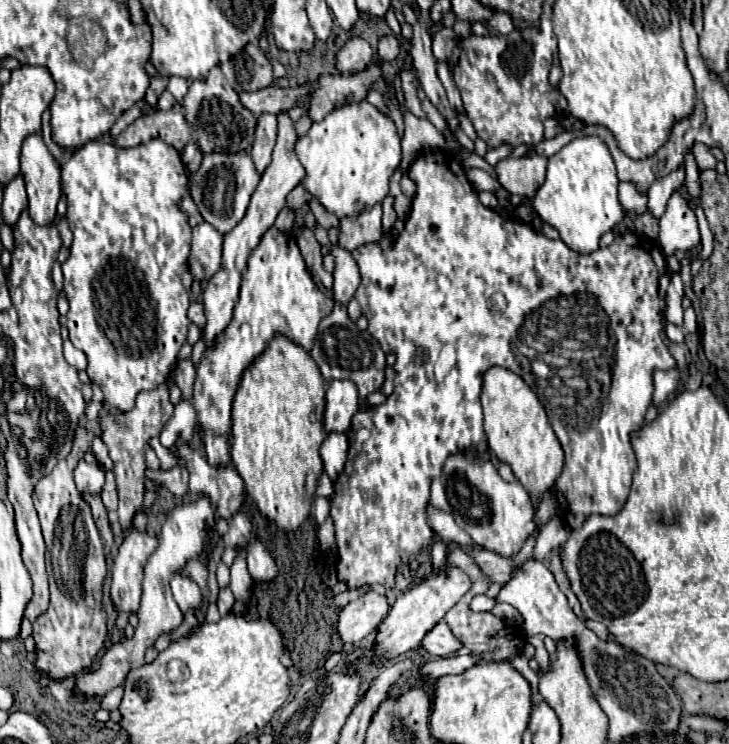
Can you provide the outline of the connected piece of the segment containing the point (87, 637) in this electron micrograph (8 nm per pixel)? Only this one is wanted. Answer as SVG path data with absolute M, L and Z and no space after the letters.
M96 548L90 550L86 558L86 594L90 594L90 604L84 604L84 606L74 604L74 600L70 600L68 596L62 596L62 592L58 590L52 578L50 554L46 558L46 566L48 566L48 580L50 580L50 606L32 624L34 626L32 638L36 640L36 654L38 654L36 668L48 674L50 678L62 680L66 676L76 676L88 670L98 658L98 654L104 650L104 642L108 636L106 612L102 610L102 584L106 576L106 560L102 550L96 550Z

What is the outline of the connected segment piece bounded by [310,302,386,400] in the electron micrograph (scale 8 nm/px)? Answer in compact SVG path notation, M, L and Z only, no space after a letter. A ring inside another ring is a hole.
M336 302L334 310L326 318L322 318L310 356L320 366L326 380L352 380L358 386L360 400L366 400L368 394L376 392L384 384L384 350L378 346L378 340L374 340L368 332L358 330L358 326L348 318L346 306L340 302Z

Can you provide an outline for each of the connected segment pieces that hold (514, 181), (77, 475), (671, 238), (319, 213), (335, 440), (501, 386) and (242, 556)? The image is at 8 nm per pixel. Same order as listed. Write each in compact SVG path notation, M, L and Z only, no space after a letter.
M526 154L522 158L504 158L496 164L498 182L512 194L532 198L546 178L548 160L540 154Z
M82 460L74 468L74 482L80 492L100 494L102 486L104 486L104 470L98 464L90 464L90 462Z
M674 190L664 216L660 218L660 250L664 256L672 256L676 250L694 250L700 244L698 222L694 210L680 190Z
M312 200L312 202L310 202L310 210L314 212L314 216L316 216L316 220L318 220L318 224L320 224L322 228L326 228L326 230L330 230L330 228L340 230L340 220L338 220L334 214L324 212L324 210L322 210L322 206L320 206L316 200Z
M328 434L328 438L322 442L320 456L324 460L324 470L330 476L330 480L336 480L342 472L342 466L346 462L346 450L348 450L348 436L346 434Z
M500 366L486 370L482 378L482 410L484 410L484 430L488 446L500 462L506 462L518 482L528 490L528 494L544 494L550 490L562 472L564 452L550 430L546 410L540 404L538 396L526 386L526 382Z
M240 548L234 564L230 566L230 590L236 600L246 602L250 598L250 586L252 586L252 578L246 570L246 550Z

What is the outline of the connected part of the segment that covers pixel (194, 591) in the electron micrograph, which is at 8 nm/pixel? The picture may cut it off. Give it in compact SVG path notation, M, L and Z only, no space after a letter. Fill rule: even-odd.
M176 572L172 578L170 578L170 588L172 588L172 594L174 594L174 600L178 602L178 606L182 608L182 612L186 612L188 608L200 608L200 602L202 602L202 592L198 588L198 584L184 576L182 572Z

